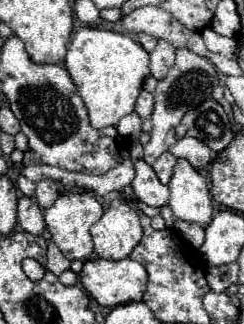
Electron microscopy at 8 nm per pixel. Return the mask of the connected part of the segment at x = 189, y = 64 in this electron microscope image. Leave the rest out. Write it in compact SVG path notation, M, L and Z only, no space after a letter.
M179 48L177 50L177 58L173 68L167 72L167 76L163 80L157 82L157 88L153 92L155 96L155 110L151 114L151 122L153 122L153 130L151 130L151 140L149 144L145 144L145 162L147 164L155 164L155 160L169 150L175 144L175 136L173 130L175 126L181 122L181 118L195 106L199 106L203 100L211 98L211 90L219 84L217 78L217 70L213 66L211 60L187 50L187 48Z

